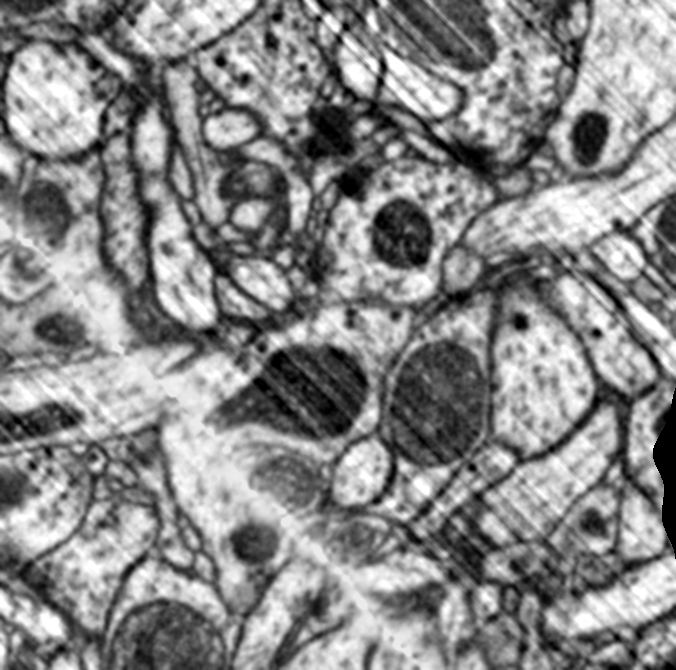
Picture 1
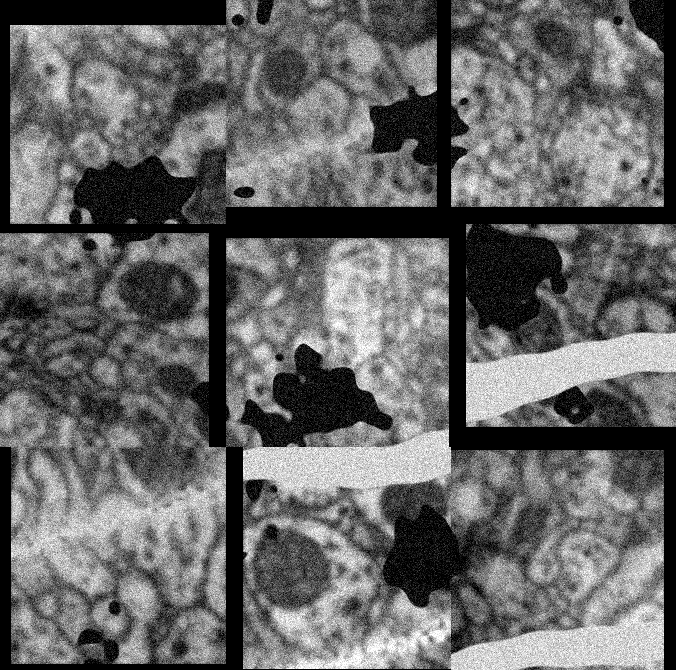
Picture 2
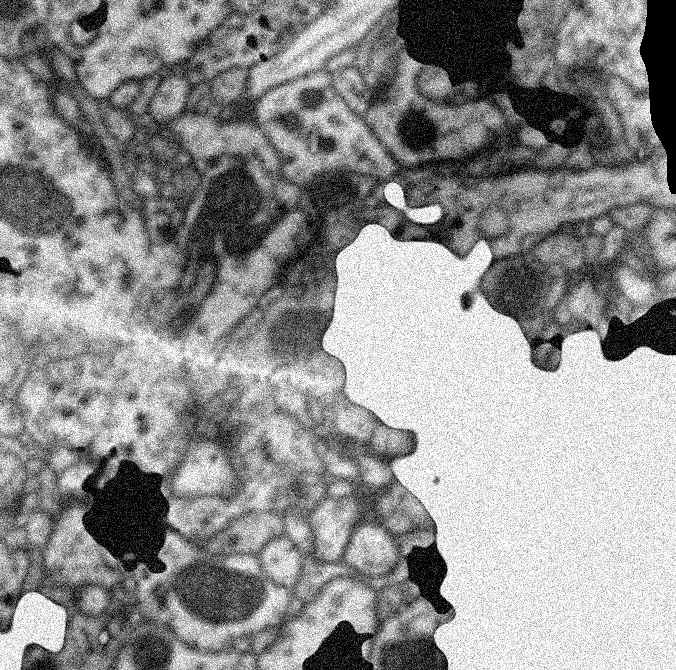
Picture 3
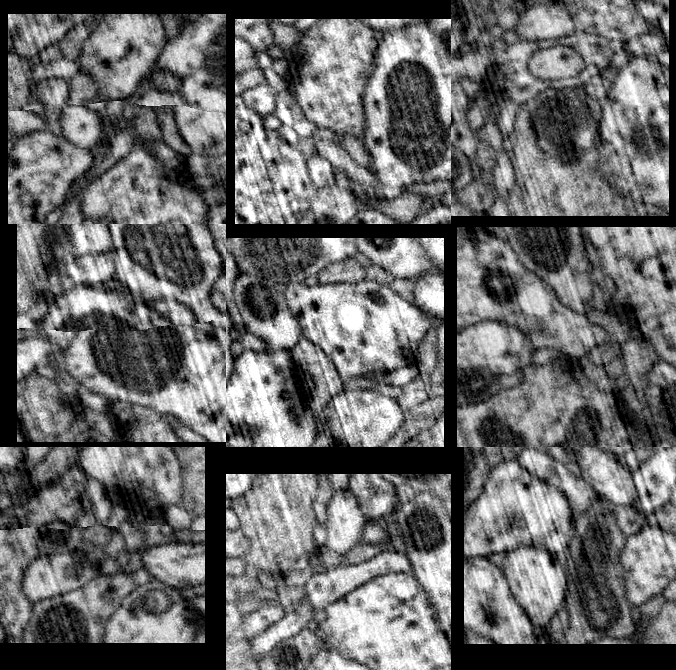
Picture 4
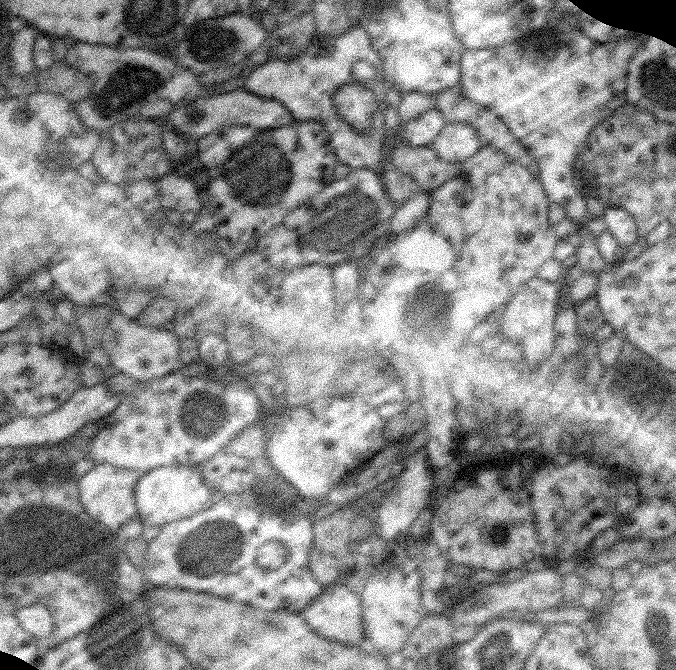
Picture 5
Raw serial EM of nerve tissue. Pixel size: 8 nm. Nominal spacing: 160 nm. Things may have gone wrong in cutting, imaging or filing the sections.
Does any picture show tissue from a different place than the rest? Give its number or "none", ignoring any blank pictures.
1

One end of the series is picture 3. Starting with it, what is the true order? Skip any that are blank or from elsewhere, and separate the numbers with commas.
3, 2, 5, 4

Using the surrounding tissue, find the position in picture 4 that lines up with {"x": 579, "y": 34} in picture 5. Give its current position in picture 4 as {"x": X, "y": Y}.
{"x": 215, "y": 206}

